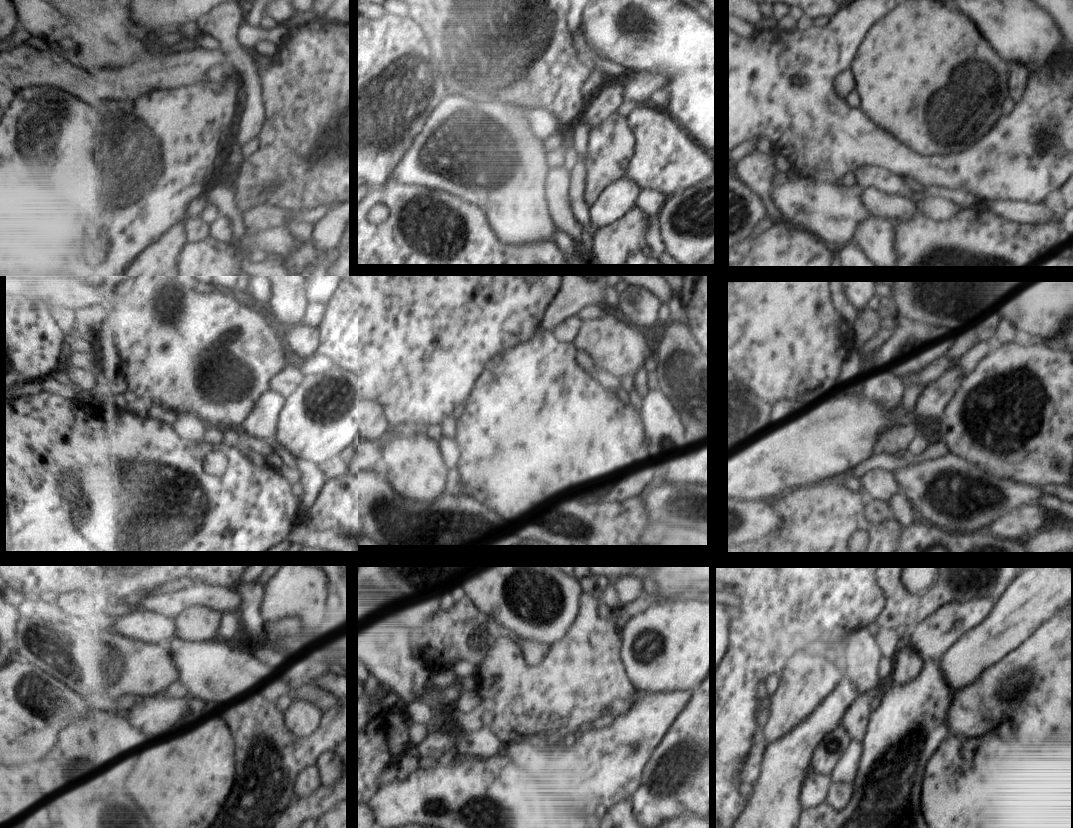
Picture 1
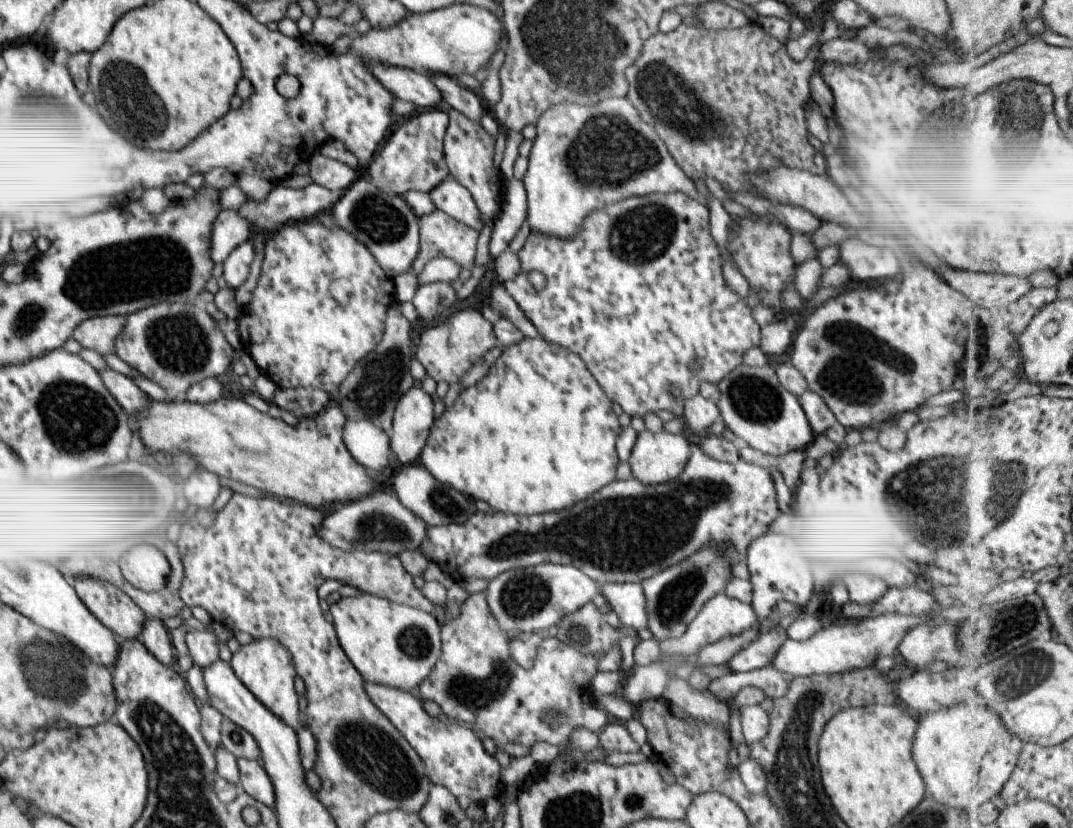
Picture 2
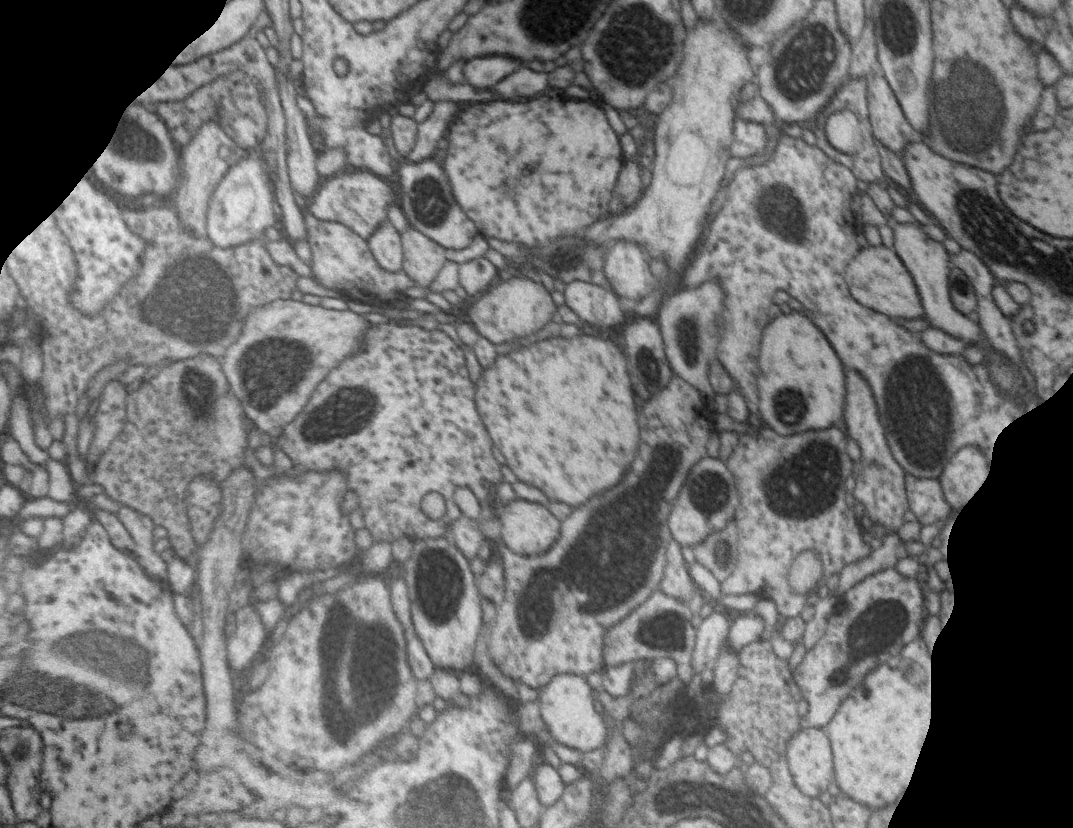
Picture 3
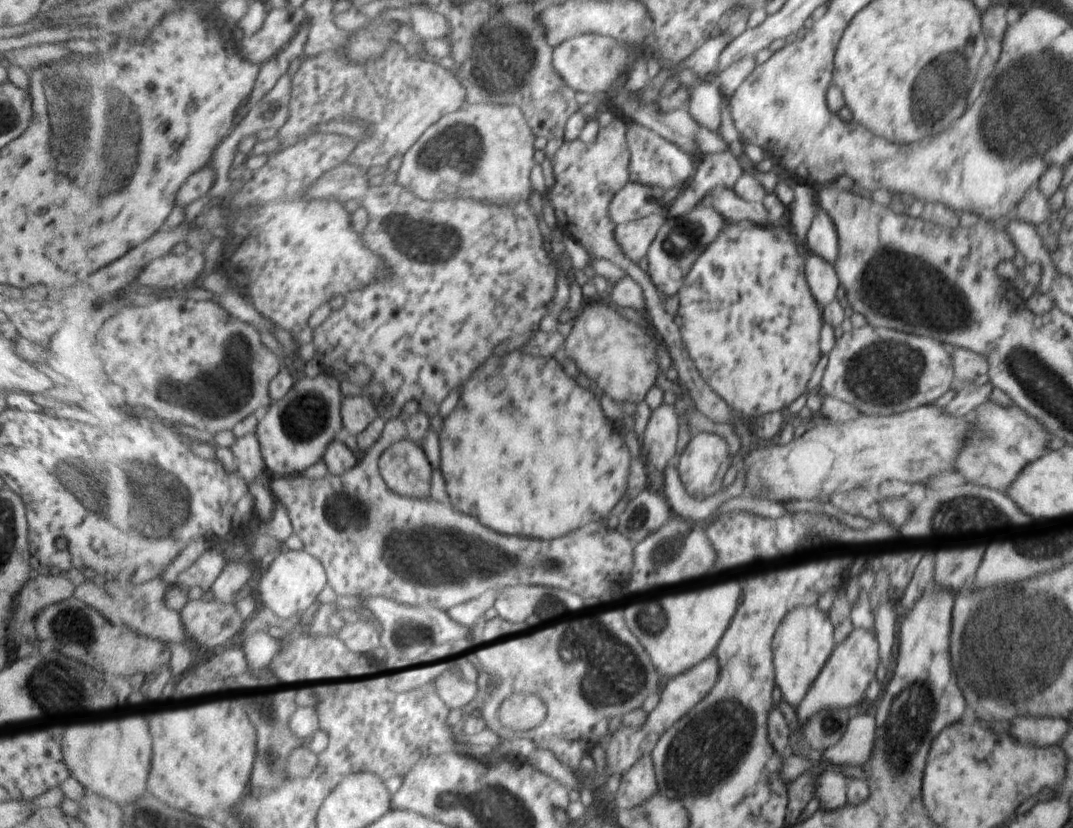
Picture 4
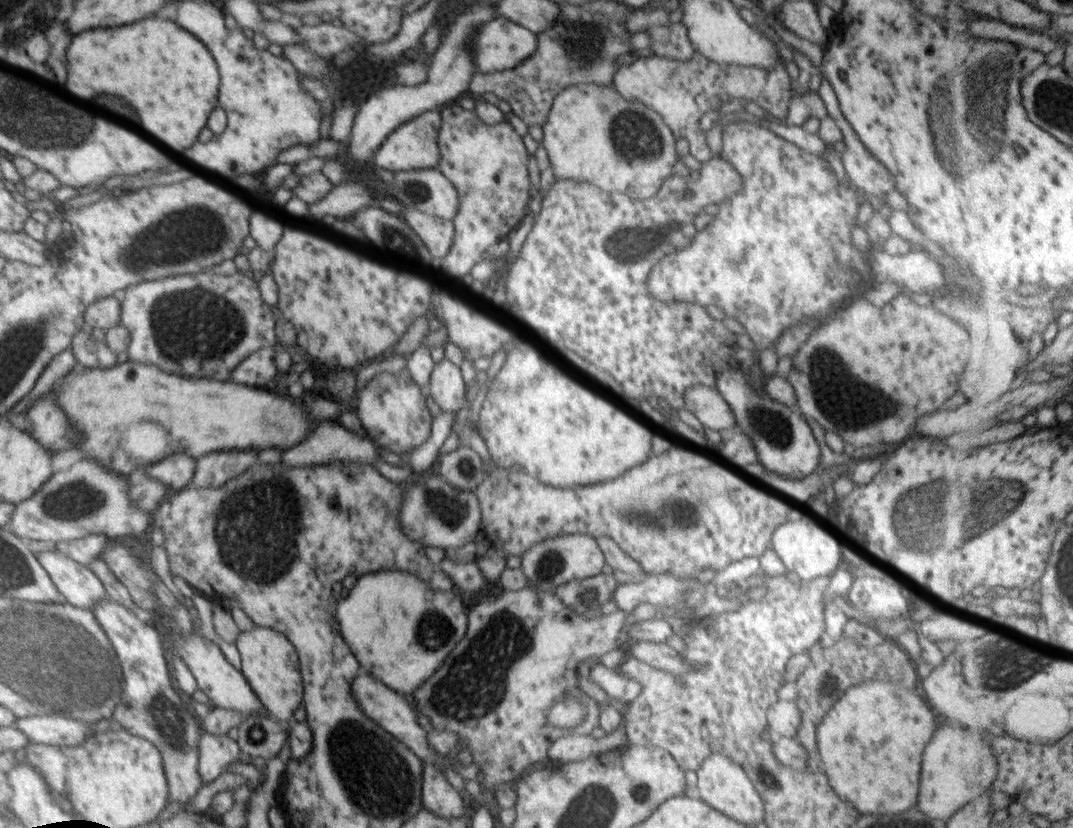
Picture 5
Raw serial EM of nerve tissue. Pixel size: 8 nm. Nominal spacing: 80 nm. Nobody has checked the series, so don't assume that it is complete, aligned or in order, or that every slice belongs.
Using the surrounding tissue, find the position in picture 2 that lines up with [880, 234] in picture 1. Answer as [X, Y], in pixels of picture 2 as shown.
[211, 233]

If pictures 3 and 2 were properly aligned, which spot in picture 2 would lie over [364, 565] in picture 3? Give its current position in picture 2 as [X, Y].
[777, 335]

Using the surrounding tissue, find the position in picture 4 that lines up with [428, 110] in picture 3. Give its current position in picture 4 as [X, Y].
[778, 202]

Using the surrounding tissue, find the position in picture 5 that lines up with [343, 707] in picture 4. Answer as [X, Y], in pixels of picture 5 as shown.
[739, 697]

